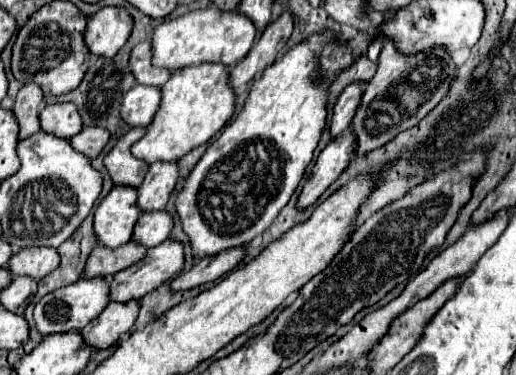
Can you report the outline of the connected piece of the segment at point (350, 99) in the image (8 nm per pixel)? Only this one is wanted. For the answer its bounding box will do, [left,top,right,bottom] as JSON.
[329,82,363,138]

